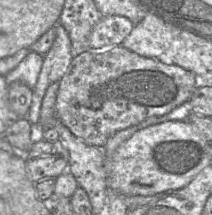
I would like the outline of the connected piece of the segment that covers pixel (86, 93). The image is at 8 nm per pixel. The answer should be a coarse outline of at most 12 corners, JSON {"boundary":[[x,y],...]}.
{"boundary":[[121,45],[73,57],[56,116],[103,148],[189,101],[195,74]]}

